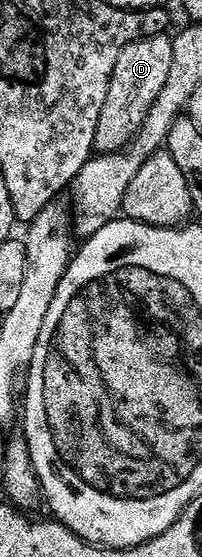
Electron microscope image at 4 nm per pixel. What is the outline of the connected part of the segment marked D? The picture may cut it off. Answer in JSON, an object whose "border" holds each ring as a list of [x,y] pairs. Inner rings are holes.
{"border":[[[168,35],[144,37],[127,45],[122,55],[118,55],[110,91],[106,91],[106,104],[102,106],[102,119],[98,119],[97,154],[121,152],[138,135],[158,99],[158,91],[162,91],[170,75],[170,62],[174,60],[172,43],[173,38]]]}

